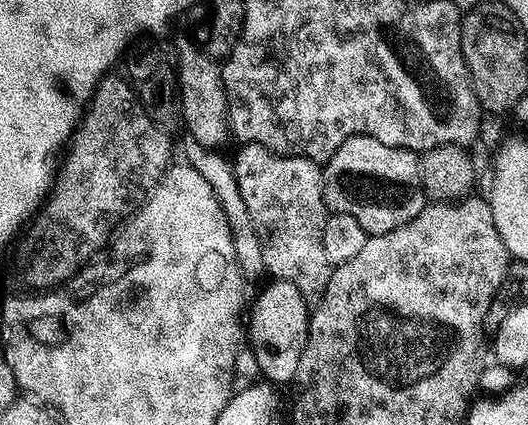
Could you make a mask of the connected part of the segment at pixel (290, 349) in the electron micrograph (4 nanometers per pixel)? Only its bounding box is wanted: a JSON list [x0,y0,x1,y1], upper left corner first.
[249,280,311,384]

